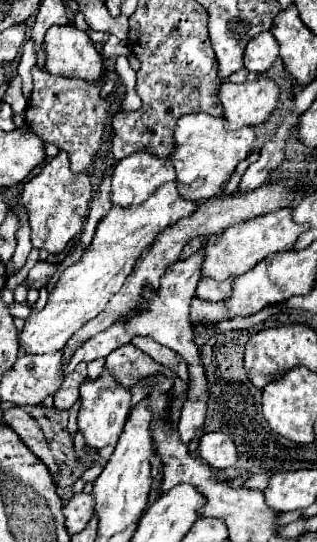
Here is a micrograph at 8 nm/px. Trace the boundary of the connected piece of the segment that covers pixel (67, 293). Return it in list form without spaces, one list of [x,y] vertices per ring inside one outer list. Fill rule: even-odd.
[[[176,181],[172,183],[164,183],[162,187],[158,187],[158,191],[154,191],[148,201],[140,203],[140,205],[130,205],[130,207],[112,207],[110,213],[98,223],[98,229],[96,229],[96,235],[92,239],[92,245],[90,249],[84,251],[82,259],[74,265],[70,265],[58,279],[54,291],[48,295],[48,303],[46,307],[40,311],[40,313],[30,313],[26,323],[24,323],[24,329],[20,331],[20,347],[26,351],[26,353],[54,353],[54,351],[60,351],[66,341],[90,319],[94,319],[102,309],[104,305],[112,299],[112,295],[116,295],[122,287],[122,283],[126,281],[126,277],[130,275],[130,271],[134,269],[138,257],[142,255],[142,251],[146,251],[150,247],[150,243],[154,243],[154,239],[166,229],[166,227],[172,227],[180,217],[190,217],[194,215],[194,211],[198,209],[198,203],[196,201],[186,201],[178,195],[178,185]]]

